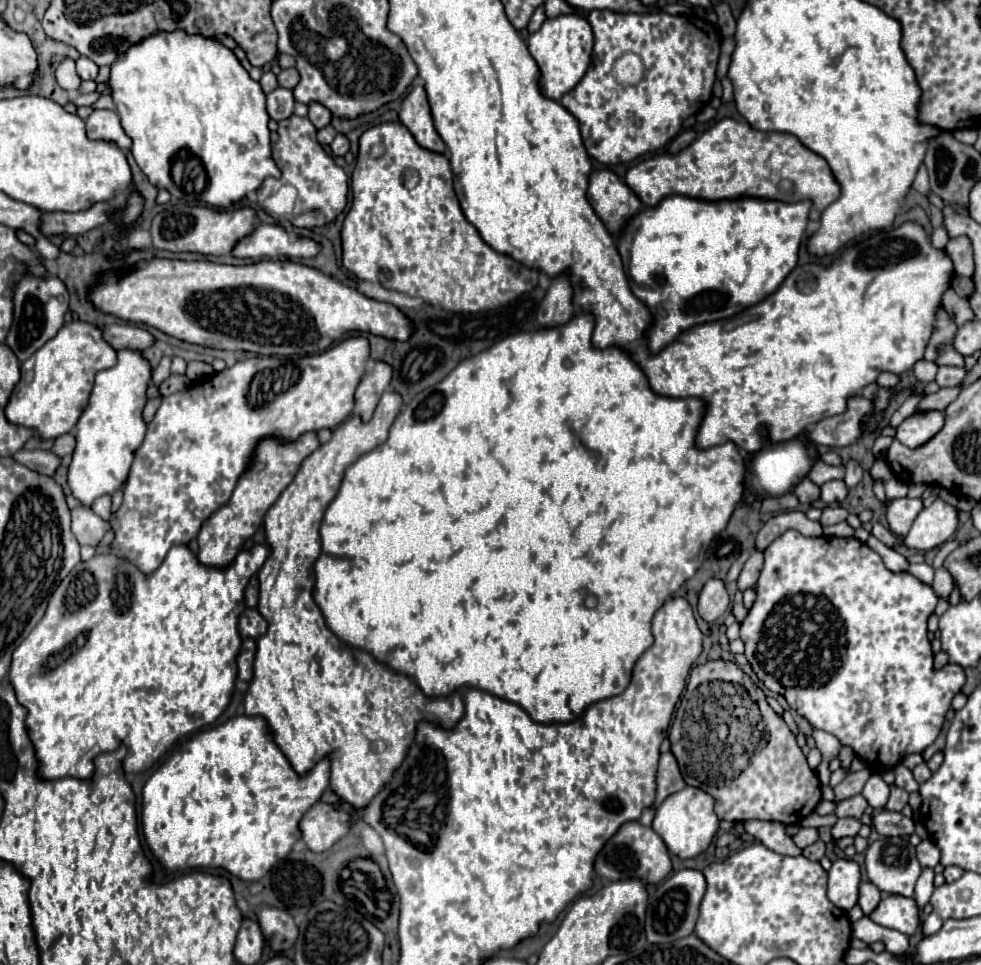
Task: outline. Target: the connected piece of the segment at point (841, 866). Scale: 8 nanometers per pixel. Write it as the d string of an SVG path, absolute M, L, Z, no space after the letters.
M837 858L829 870L829 890L827 890L829 900L837 908L849 912L857 904L859 882L861 882L859 864L855 860Z

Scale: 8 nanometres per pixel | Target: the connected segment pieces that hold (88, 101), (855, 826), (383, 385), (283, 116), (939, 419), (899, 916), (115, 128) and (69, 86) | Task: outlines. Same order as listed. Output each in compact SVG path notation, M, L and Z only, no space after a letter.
M107 85L106 90L103 92L97 92L96 90L95 92L87 92L87 94L79 92L79 96L77 97L77 99L73 101L73 103L78 107L91 106L99 99L99 97L101 97L104 94L111 95L111 90L109 85Z
M837 822L835 828L831 830L833 838L841 838L841 836L857 836L861 828L861 822Z
M375 362L373 374L363 376L363 380L357 386L353 414L359 416L363 422L369 422L381 394L389 388L389 382L391 382L391 366L387 366L385 362Z
M275 88L273 92L267 94L267 112L273 120L281 122L287 120L293 114L295 108L295 100L293 100L293 92L287 88Z
M923 410L907 416L899 426L895 438L905 446L921 446L927 438L935 436L943 428L943 412L939 410Z
M887 896L879 902L879 906L869 914L869 918L885 928L899 930L907 936L913 936L917 932L913 912L905 912L905 898L899 896Z
M93 110L93 114L85 120L87 126L87 138L89 140L103 140L103 142L113 142L121 150L131 148L131 138L121 128L119 116L111 110Z
M67 58L67 62L63 62L55 74L57 74L57 82L59 82L59 86L61 86L63 90L67 90L67 92L77 92L77 90L81 88L81 78L79 78L79 74L75 72L75 62L73 62L73 60Z

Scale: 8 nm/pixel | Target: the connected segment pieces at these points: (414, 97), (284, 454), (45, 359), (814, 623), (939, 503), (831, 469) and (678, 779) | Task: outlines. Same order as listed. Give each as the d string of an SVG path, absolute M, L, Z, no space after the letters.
M415 84L411 88L411 92L407 94L407 98L403 100L401 112L399 112L399 122L413 134L413 138L417 140L419 146L423 146L431 152L437 152L437 154L447 152L441 136L435 130L427 94L421 84Z
M309 432L303 434L299 440L291 442L291 444L279 444L273 438L265 438L257 450L255 450L255 460L253 466L239 478L231 500L219 508L201 528L199 532L199 562L203 566L211 566L211 568L219 568L225 570L233 564L235 556L241 552L243 542L249 540L257 528L263 524L263 516L265 512L277 502L279 494L291 484L291 478L295 478L301 462L311 456L315 450L319 448L319 440L317 434Z
M73 320L65 324L63 330L43 348L39 348L27 362L21 364L21 380L17 382L9 404L5 406L5 416L11 424L35 430L41 440L59 438L69 434L79 420L79 414L87 406L93 378L105 368L113 368L117 362L115 350L99 338L95 324Z
M787 530L767 546L765 564L755 584L755 592L757 598L747 618L741 624L741 640L745 642L745 656L751 668L757 674L757 678L765 684L765 688L785 696L789 706L795 708L801 716L805 716L813 728L821 728L829 734L835 734L843 746L851 746L857 756L863 756L867 760L869 770L873 770L875 774L883 774L885 770L897 766L899 760L903 760L903 756L913 752L923 752L929 744L935 742L945 722L945 714L951 708L953 696L965 684L965 672L961 666L951 666L951 664L943 666L941 670L933 670L933 652L927 638L927 620L935 612L939 598L935 596L931 586L921 584L909 572L887 570L881 556L857 538L837 538L837 536L809 538L799 534L797 530Z
M937 498L931 506L923 508L915 518L903 544L913 550L931 550L947 542L959 526L959 510L949 502Z
M815 460L813 468L807 474L807 478L811 482L815 482L817 486L821 486L821 484L825 484L829 480L835 480L835 478L843 478L843 476L845 476L845 468L843 466L829 466L823 460Z
M673 752L661 754L659 768L657 768L657 798L655 798L655 808L669 794L679 792L681 788L685 788L685 780L683 780L683 776L679 772L679 766L677 766L677 760L675 760Z

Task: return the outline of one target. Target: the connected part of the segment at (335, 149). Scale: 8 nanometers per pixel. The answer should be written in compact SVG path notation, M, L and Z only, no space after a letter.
M337 134L335 140L331 142L331 152L333 156L345 156L349 152L349 140L343 134Z

